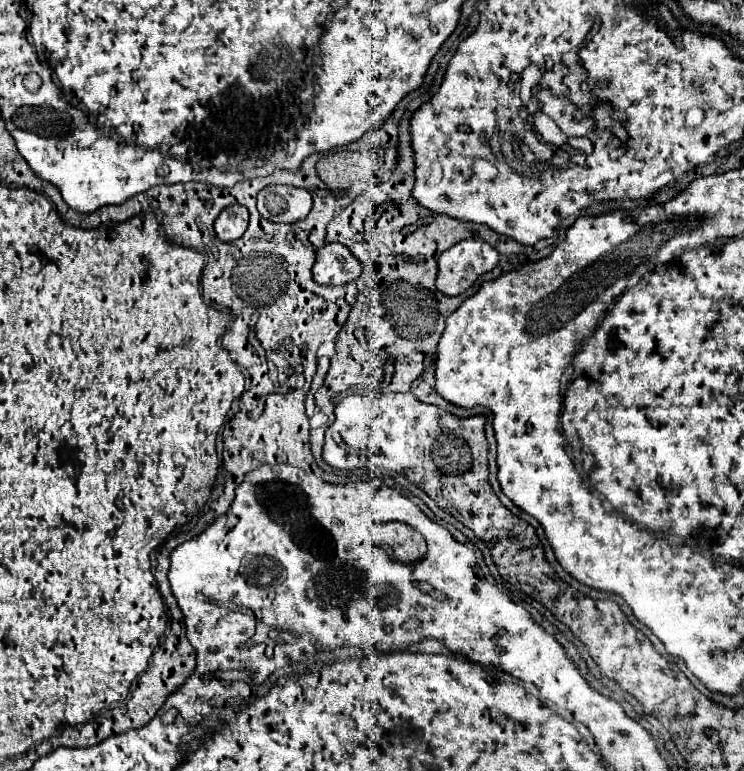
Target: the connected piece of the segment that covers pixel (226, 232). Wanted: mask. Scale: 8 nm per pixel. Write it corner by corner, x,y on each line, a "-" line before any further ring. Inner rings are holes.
241,204
227,206
215,220
217,238
225,240
225,242
237,240
245,234
247,224
249,224
249,210
245,206
241,206

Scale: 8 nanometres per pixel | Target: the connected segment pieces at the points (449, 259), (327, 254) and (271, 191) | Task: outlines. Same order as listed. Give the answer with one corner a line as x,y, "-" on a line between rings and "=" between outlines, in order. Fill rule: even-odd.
463,240
439,258
437,290
445,296
463,294
481,274
491,272
499,254
483,240
=
325,242
321,248
317,248
313,264
313,280
317,284
347,284
359,278
361,272
361,262
349,252
345,244
=
271,184
257,194
257,210
263,218
271,222
291,224
293,220
301,220
309,214
311,194
303,188

